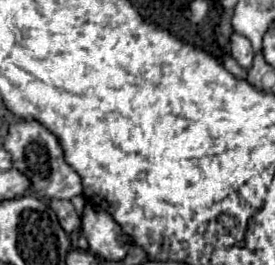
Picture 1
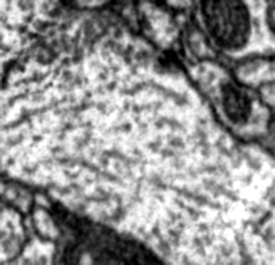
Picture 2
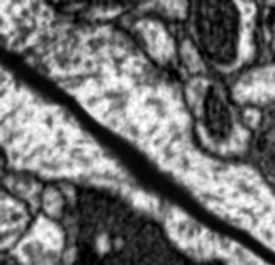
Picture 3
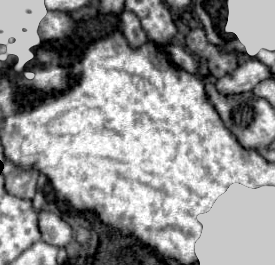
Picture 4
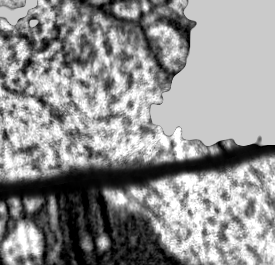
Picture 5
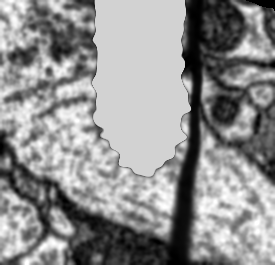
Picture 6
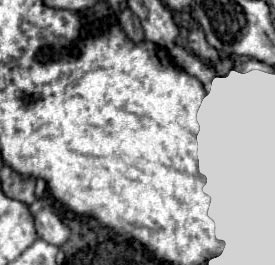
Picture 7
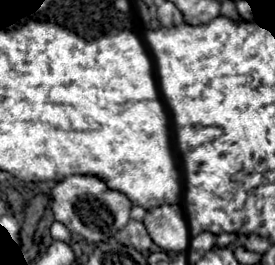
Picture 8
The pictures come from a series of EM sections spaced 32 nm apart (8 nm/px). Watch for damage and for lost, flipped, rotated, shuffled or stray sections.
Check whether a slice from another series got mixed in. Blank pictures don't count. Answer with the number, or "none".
none

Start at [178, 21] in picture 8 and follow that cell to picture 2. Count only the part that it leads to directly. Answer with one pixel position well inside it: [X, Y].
[44, 223]

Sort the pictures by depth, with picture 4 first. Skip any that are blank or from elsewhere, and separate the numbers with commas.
4, 7, 6, 2, 1, 3, 5, 8

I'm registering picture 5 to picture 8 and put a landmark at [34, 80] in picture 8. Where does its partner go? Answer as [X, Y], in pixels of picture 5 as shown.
[211, 213]

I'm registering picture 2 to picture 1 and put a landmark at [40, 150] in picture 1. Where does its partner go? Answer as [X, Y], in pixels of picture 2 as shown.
[232, 107]

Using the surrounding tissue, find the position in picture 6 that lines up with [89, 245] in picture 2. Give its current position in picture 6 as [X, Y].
[100, 243]

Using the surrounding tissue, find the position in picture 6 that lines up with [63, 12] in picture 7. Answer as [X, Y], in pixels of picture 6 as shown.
[85, 6]

